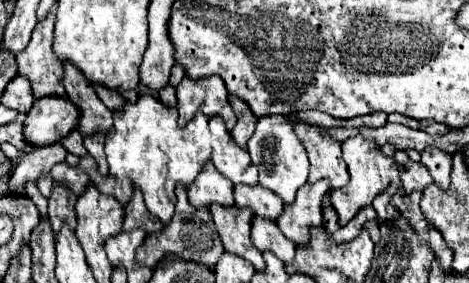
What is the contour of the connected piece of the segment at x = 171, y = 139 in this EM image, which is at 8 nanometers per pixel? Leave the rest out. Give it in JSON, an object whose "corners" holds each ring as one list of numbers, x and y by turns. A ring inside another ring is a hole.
{"corners":[[139,94,135,104,125,102,121,110,115,110,113,114,115,122,105,142,109,172,117,178,129,178,139,186,151,214,167,224,175,212,175,184,181,182,189,186,191,180,195,180,195,174,201,172,201,166,211,158,209,118,203,112,197,112,197,118,179,126,177,110,165,106,151,94]]}

